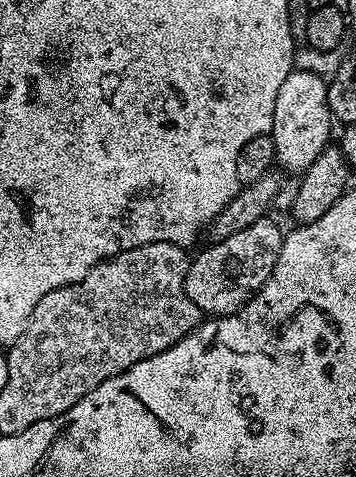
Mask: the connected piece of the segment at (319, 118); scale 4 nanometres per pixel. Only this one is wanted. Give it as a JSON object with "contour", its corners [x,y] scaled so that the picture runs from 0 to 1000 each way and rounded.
{"contour":[[[846,145],[820,149],[784,184],[784,203],[772,203],[772,245],[761,281],[772,296],[775,348],[792,350],[792,361],[854,363],[879,344],[885,329],[896,329],[896,321],[907,321],[907,312],[927,306],[924,281],[941,268],[941,252],[919,220],[921,184],[921,172],[910,164],[902,168],[885,151]]]}

